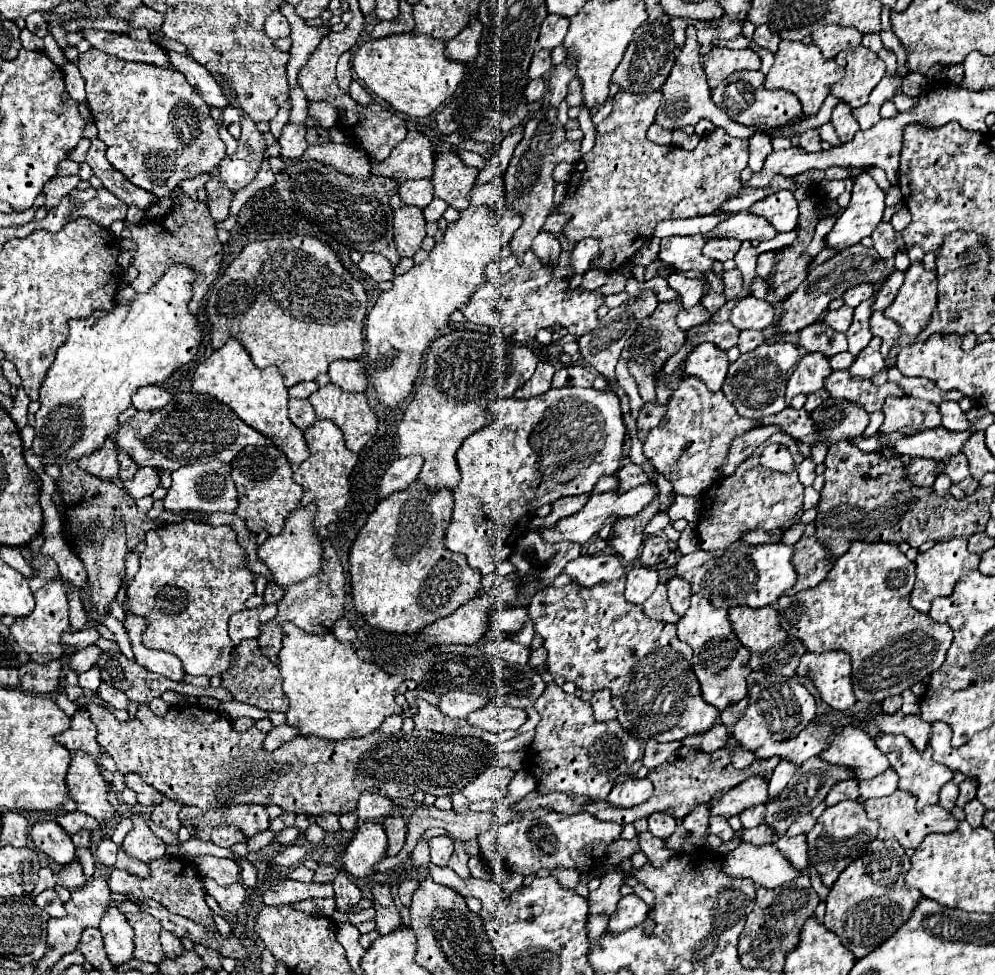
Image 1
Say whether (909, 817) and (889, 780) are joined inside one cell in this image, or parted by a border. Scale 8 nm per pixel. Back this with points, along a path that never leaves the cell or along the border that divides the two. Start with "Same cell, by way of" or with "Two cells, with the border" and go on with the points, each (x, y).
Two cells, with the border (863, 802), (868, 801), (868, 799), (875, 799), (892, 795), (892, 793), (894, 793), (894, 791), (897, 791), (899, 788)

